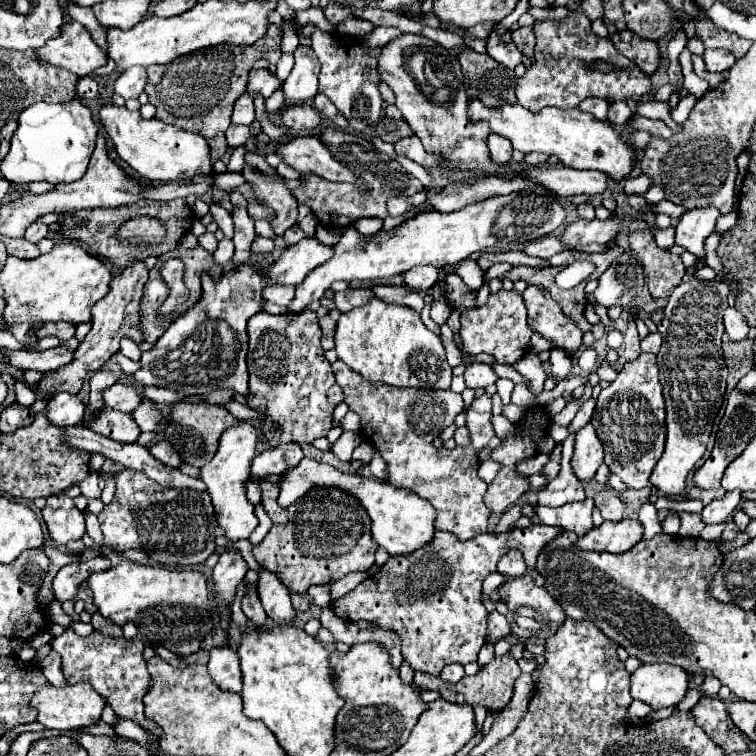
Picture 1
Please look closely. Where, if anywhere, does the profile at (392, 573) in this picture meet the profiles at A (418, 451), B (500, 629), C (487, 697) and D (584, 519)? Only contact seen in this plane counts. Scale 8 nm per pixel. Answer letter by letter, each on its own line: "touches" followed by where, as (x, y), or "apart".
A: touches (458, 538)
B: touches (486, 628)
C: touches (426, 673)
D: touches (552, 526)

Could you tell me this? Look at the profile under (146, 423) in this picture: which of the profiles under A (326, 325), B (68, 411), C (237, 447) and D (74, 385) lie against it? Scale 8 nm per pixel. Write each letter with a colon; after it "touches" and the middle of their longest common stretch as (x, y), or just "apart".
A: apart
B: apart
C: apart
D: apart

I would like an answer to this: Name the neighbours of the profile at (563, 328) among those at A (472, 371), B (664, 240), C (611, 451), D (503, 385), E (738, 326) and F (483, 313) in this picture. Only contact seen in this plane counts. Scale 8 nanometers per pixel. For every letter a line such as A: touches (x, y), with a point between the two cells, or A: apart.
A: apart
B: apart
C: apart
D: apart
E: apart
F: touches (526, 314)

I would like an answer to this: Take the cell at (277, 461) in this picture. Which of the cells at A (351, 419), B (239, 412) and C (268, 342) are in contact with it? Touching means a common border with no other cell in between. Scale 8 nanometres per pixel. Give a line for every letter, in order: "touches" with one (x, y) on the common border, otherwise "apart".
A: apart
B: apart
C: touches (285, 443)

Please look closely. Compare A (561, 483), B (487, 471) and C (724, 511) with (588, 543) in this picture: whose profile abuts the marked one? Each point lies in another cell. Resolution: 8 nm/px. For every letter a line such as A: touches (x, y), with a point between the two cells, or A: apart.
A: apart
B: apart
C: apart

